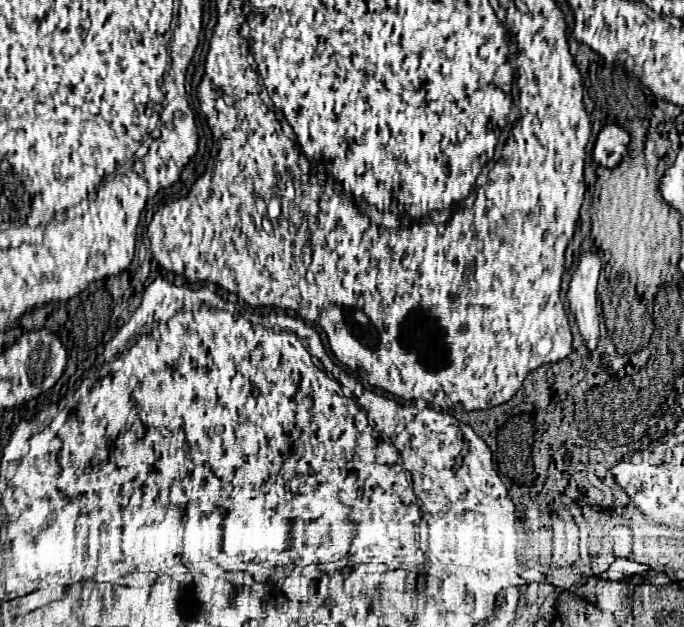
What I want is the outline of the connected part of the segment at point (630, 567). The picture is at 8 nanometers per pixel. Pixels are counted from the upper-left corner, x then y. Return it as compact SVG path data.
M618 558L614 560L614 564L608 568L608 578L610 580L626 580L634 574L640 574L648 570L646 564L638 564L638 562L632 562L632 560L626 560L626 558Z

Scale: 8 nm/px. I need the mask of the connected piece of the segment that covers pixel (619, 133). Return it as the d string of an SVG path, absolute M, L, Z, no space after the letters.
M616 124L604 126L598 134L594 150L592 150L594 162L600 166L606 166L606 168L614 168L626 154L628 142L630 142L630 136L624 128L616 126Z

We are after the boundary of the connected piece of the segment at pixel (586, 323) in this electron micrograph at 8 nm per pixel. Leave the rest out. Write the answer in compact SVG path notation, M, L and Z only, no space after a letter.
M582 252L578 266L572 274L568 288L570 310L576 316L584 344L594 350L598 344L598 310L596 310L596 284L600 274L600 258L596 252Z

